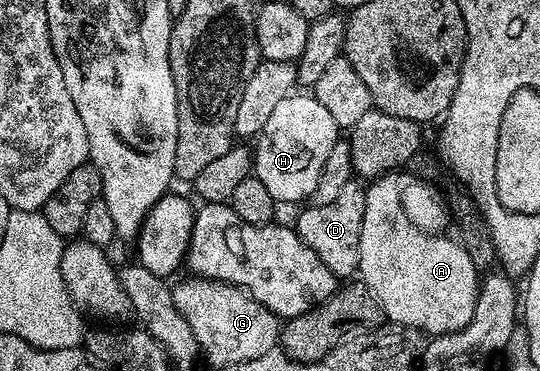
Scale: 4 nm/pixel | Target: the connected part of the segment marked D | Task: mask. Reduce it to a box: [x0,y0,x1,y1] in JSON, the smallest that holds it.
[294,180,366,280]

